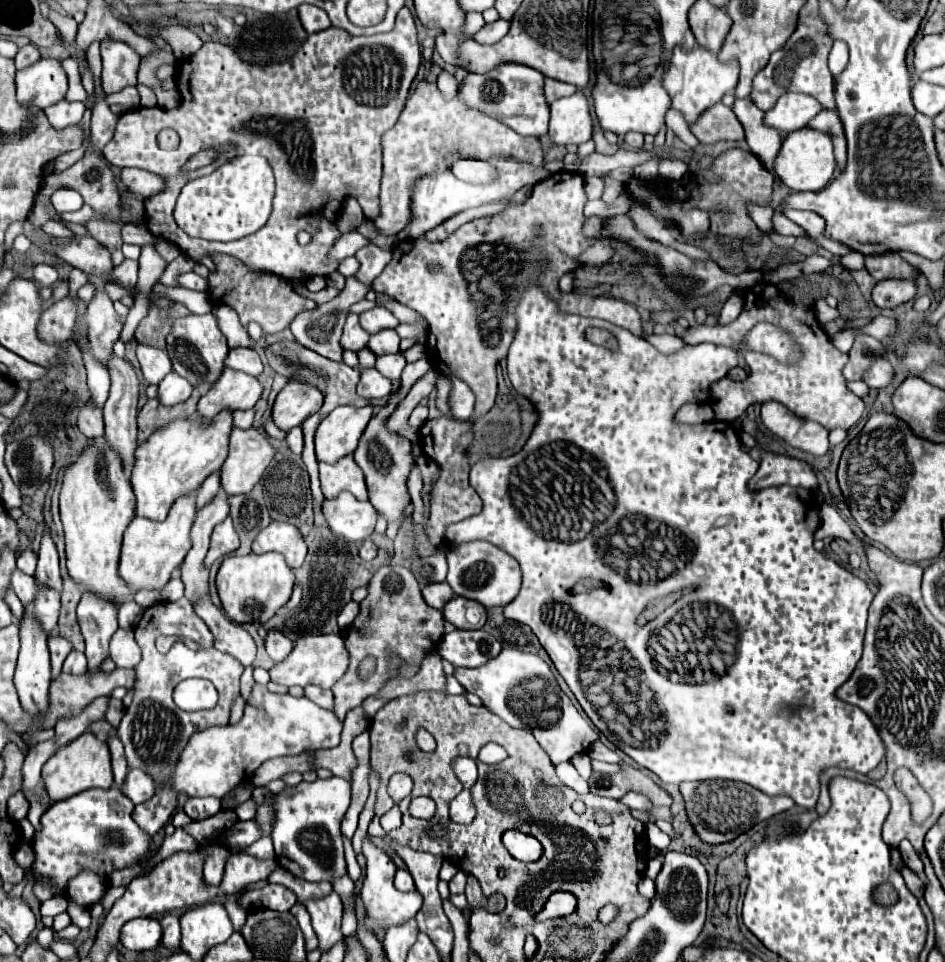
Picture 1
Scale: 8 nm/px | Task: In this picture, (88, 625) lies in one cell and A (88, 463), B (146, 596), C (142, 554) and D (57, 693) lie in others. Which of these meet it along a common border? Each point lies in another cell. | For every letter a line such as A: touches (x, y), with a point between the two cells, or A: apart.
A: touches (102, 599)
B: apart
C: apart
D: touches (94, 673)

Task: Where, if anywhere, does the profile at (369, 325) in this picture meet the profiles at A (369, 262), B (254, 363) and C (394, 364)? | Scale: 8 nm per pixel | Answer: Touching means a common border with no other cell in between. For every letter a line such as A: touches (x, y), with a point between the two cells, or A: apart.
A: apart
B: apart
C: apart

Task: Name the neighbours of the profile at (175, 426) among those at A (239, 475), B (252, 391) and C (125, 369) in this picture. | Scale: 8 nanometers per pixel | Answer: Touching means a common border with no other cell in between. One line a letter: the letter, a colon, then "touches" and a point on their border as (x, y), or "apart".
A: touches (228, 448)
B: touches (217, 414)
C: touches (135, 462)

